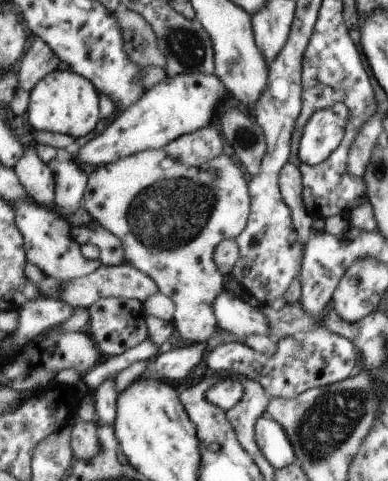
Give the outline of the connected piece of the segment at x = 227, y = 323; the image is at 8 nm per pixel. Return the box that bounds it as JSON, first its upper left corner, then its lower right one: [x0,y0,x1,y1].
[213,290,269,338]

